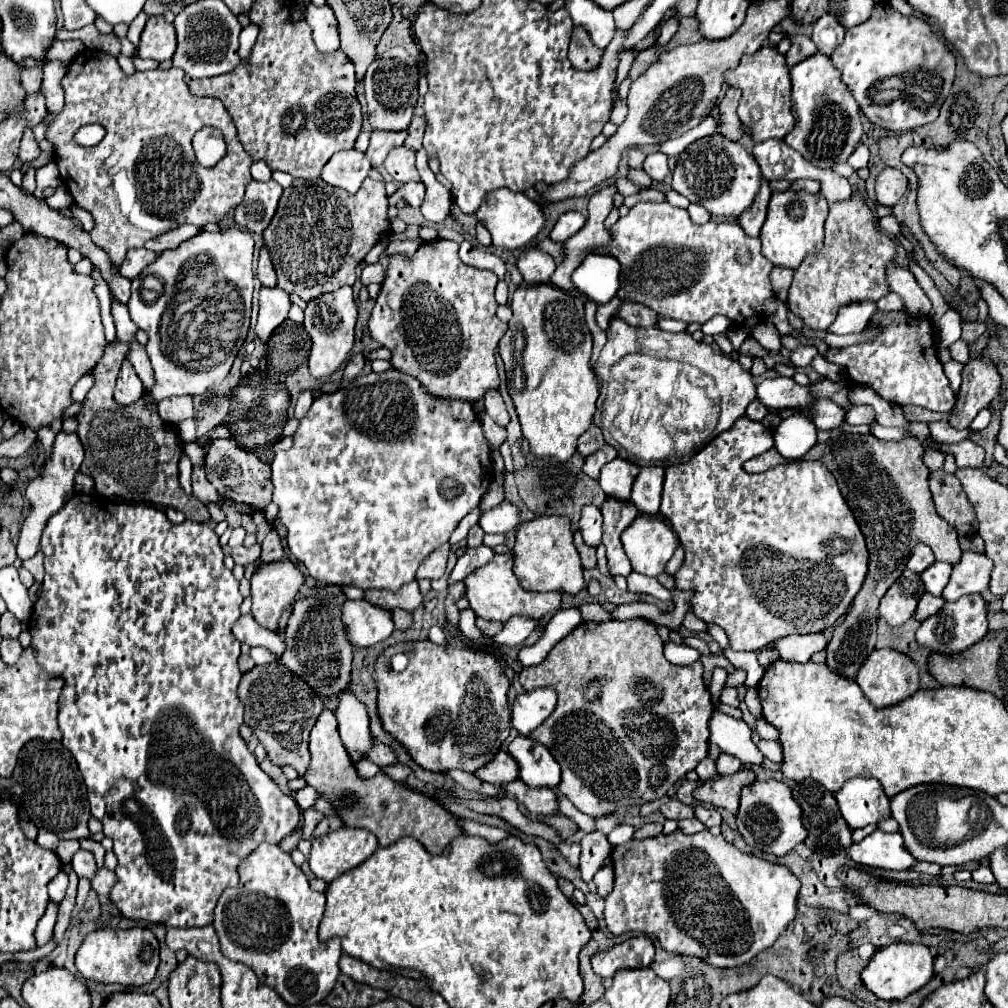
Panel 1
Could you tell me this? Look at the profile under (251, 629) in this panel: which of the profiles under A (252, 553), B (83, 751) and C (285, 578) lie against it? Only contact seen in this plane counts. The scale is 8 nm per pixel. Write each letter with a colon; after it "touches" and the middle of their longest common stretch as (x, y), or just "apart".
A: apart
B: touches (232, 630)
C: touches (260, 623)

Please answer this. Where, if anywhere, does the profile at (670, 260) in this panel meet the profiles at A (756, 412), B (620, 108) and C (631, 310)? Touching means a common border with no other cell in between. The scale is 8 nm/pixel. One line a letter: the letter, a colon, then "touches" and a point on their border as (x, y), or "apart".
A: apart
B: apart
C: touches (643, 304)

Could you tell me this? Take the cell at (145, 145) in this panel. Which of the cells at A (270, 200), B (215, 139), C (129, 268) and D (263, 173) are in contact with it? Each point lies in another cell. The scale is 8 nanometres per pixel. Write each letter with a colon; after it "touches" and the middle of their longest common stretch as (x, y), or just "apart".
A: touches (244, 193)
B: touches (194, 150)
C: touches (127, 254)
D: touches (250, 170)

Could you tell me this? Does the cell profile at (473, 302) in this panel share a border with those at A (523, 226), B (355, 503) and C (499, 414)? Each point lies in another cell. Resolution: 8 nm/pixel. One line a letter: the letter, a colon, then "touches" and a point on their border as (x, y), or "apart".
A: apart
B: touches (427, 389)
C: touches (486, 391)

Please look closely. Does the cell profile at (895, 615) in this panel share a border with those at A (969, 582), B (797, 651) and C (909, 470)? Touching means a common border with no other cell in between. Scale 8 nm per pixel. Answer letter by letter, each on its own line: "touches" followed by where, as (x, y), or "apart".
A: apart
B: apart
C: touches (886, 592)

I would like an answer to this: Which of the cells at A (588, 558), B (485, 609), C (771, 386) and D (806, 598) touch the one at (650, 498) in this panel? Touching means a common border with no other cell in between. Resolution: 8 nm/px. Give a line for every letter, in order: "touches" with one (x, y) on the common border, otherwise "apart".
A: apart
B: apart
C: apart
D: touches (662, 490)

